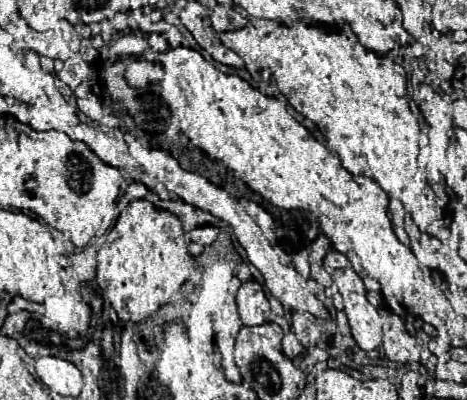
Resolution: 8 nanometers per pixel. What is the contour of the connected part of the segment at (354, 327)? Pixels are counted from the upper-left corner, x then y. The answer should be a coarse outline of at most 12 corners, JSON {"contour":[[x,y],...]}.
{"contour":[[354,268],[334,276],[362,350],[380,348],[382,322]]}

